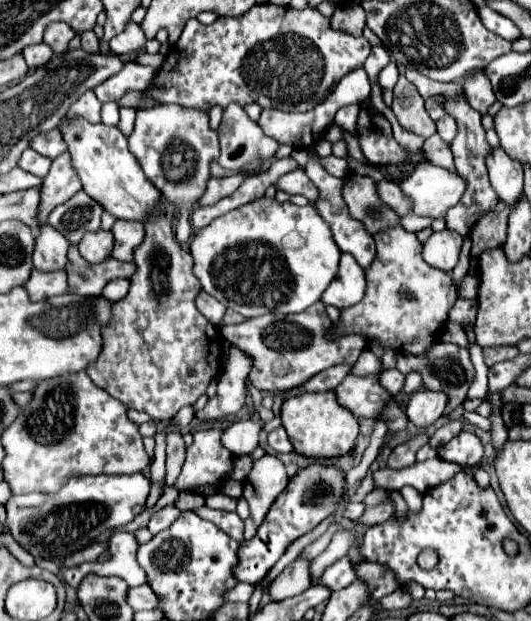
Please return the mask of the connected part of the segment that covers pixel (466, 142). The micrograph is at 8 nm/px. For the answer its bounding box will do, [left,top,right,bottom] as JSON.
[444,97,498,237]

